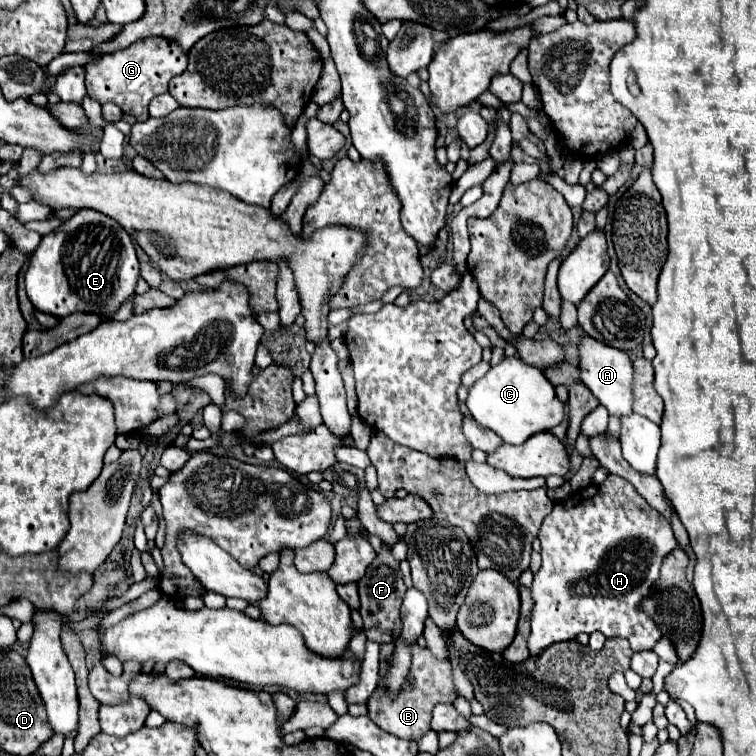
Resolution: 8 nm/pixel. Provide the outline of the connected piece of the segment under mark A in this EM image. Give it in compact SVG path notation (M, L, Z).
M588 336L582 338L582 342L580 342L580 378L590 388L590 392L598 398L598 402L608 410L610 416L624 418L634 412L632 410L634 366L632 366L632 360L628 358L626 352L606 346L602 342L594 342Z

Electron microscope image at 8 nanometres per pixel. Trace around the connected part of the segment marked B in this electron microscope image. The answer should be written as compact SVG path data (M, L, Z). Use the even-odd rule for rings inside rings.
M400 638L388 644L380 644L380 678L374 694L366 702L368 706L368 716L374 724L378 724L382 730L402 738L402 740L418 740L422 734L430 730L430 718L432 718L432 708L436 704L452 704L456 700L456 688L452 680L452 666L448 660L438 660L432 656L428 648L420 648L418 644L412 644L412 664L408 678L404 686L398 690L396 696L390 698L390 692L386 690L386 674L390 670L390 660L394 656L394 648L400 644Z

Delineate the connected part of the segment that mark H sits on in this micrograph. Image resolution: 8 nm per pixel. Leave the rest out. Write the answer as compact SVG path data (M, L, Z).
M610 474L606 478L604 484L600 486L586 486L578 492L572 494L570 500L564 500L564 502L556 502L554 504L554 510L544 518L542 522L542 528L538 532L538 538L542 542L542 566L540 570L536 572L534 576L534 582L532 582L532 598L534 598L534 610L532 610L532 632L530 632L530 652L532 656L540 654L542 648L554 644L554 642L564 642L564 640L574 640L580 632L586 632L586 634L592 634L592 632L602 632L606 638L614 638L614 636L620 636L620 638L626 638L630 644L632 644L632 650L634 652L642 652L642 650L652 650L654 644L662 638L658 626L654 624L654 620L650 616L646 616L644 612L638 610L638 602L648 594L650 586L658 580L658 570L660 570L660 564L662 564L662 558L666 554L670 554L670 550L674 550L678 544L676 544L676 538L672 534L672 528L670 528L670 522L666 522L666 518L662 518L636 490L634 486L630 486L630 482L626 482L624 478L618 478L614 474Z

